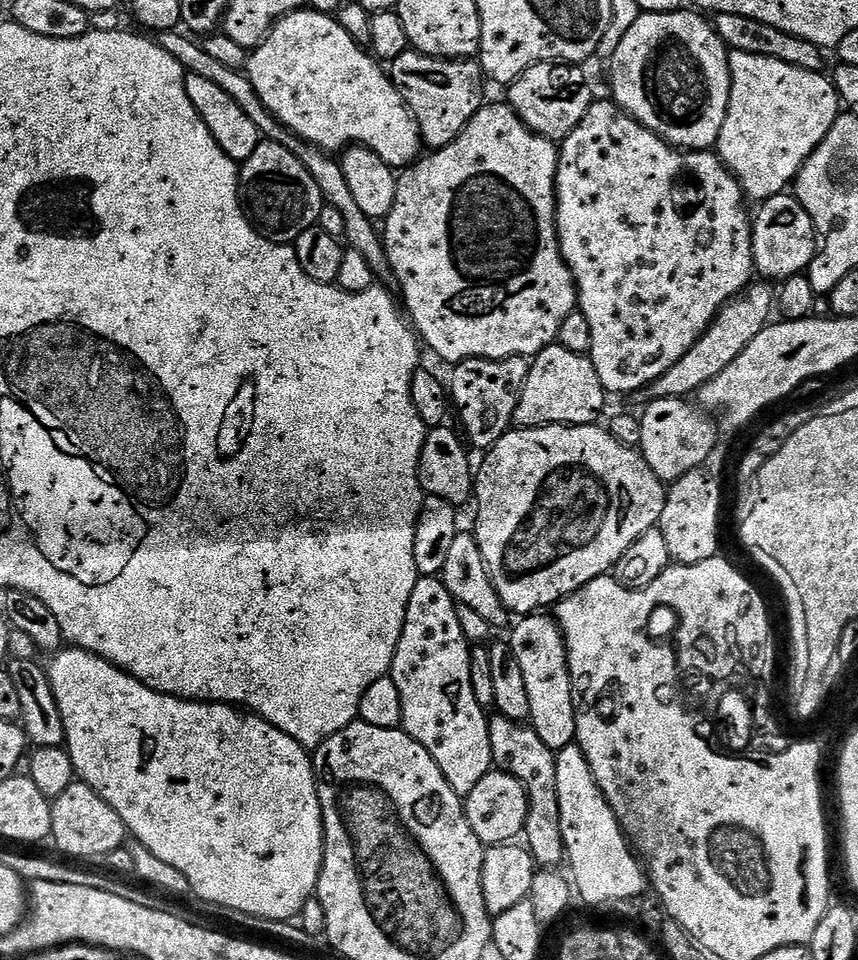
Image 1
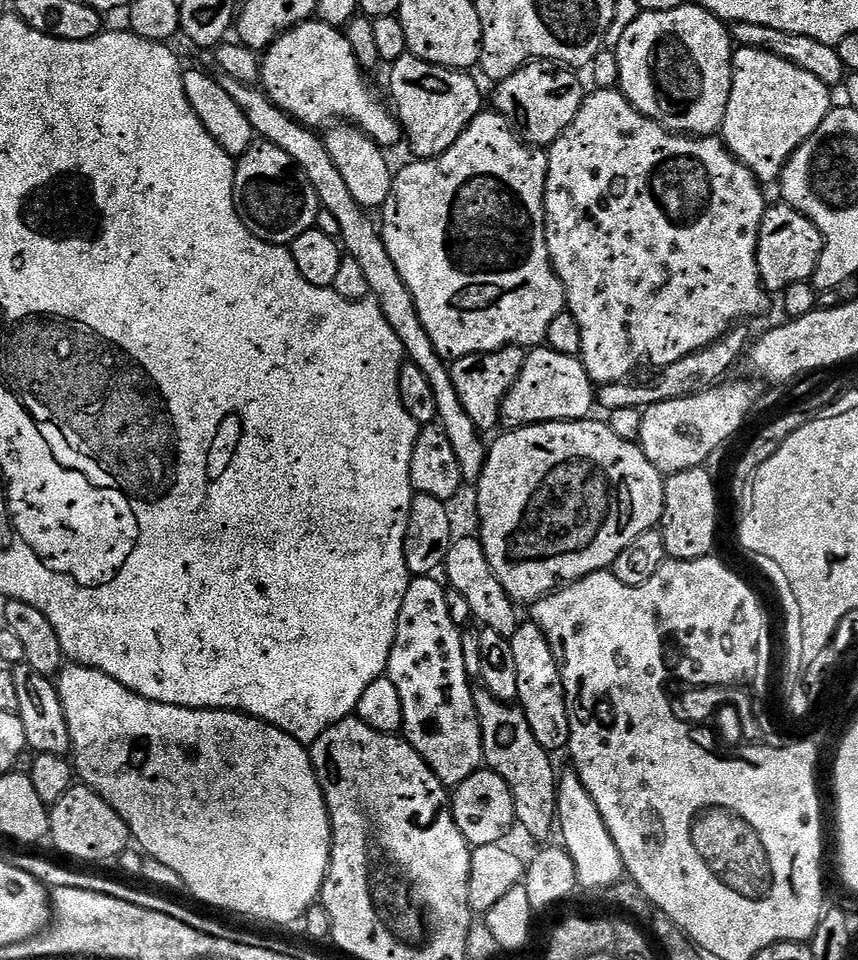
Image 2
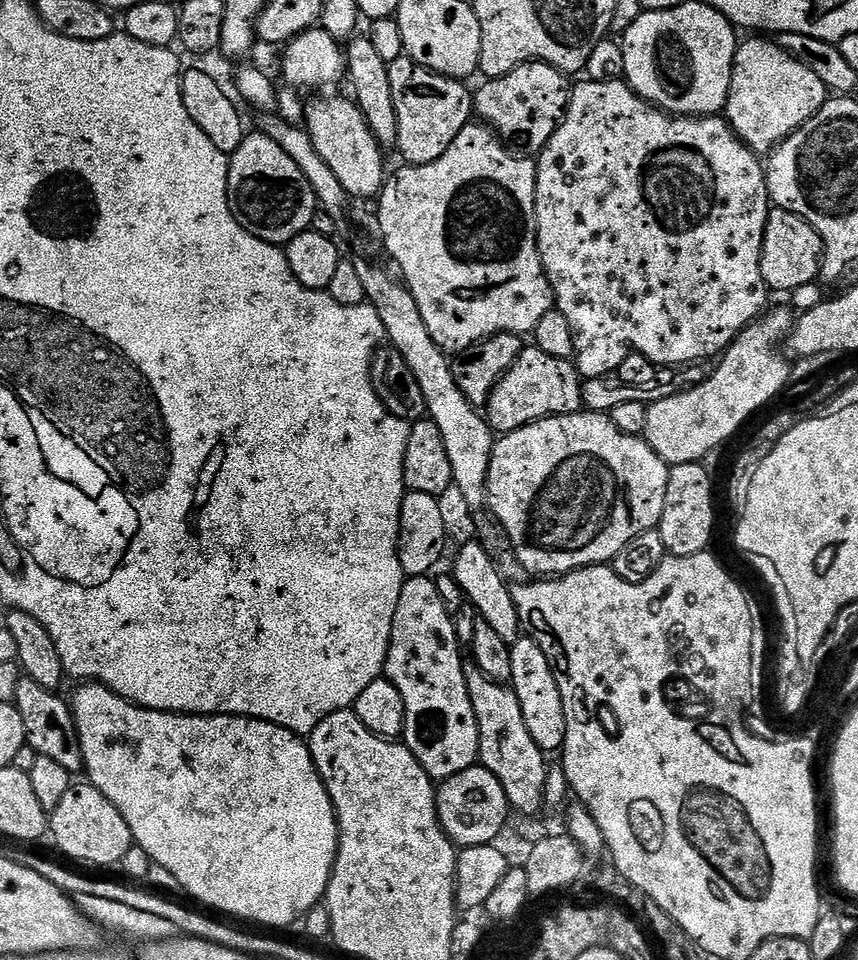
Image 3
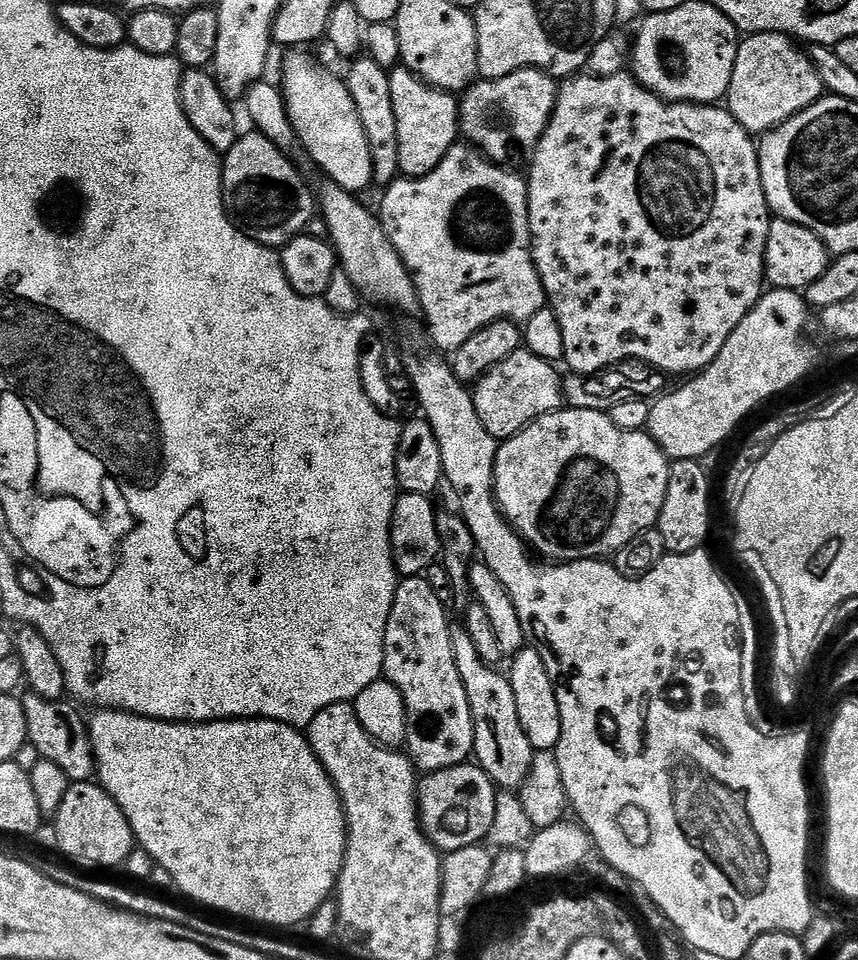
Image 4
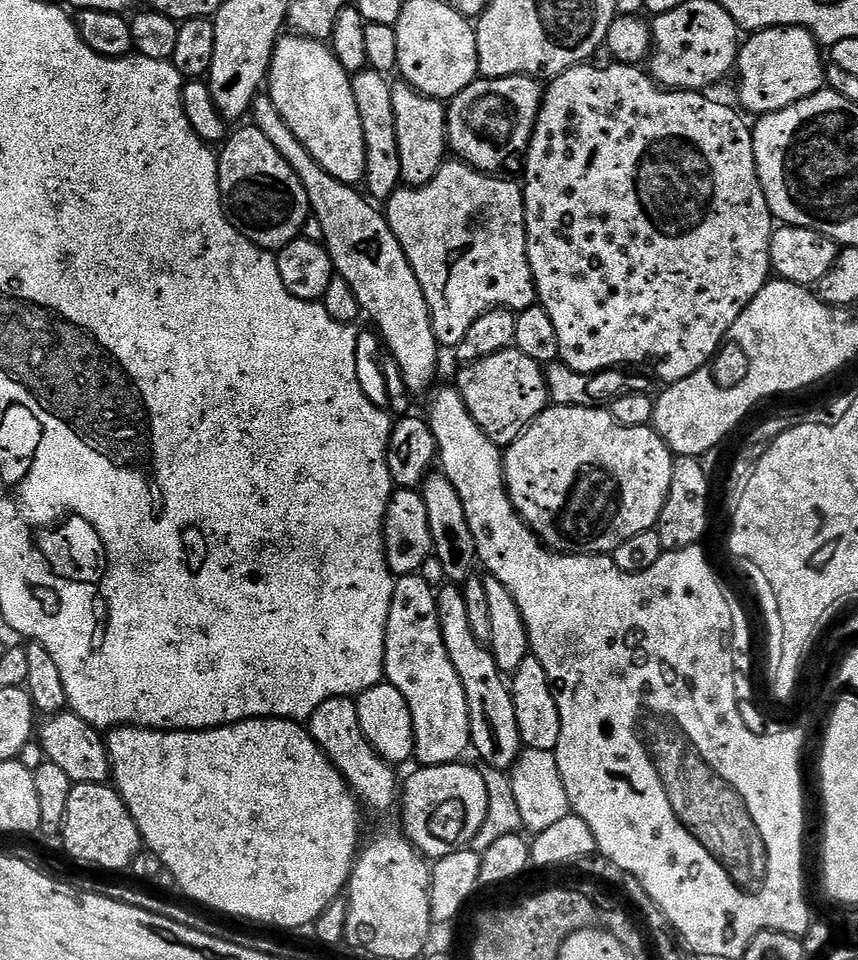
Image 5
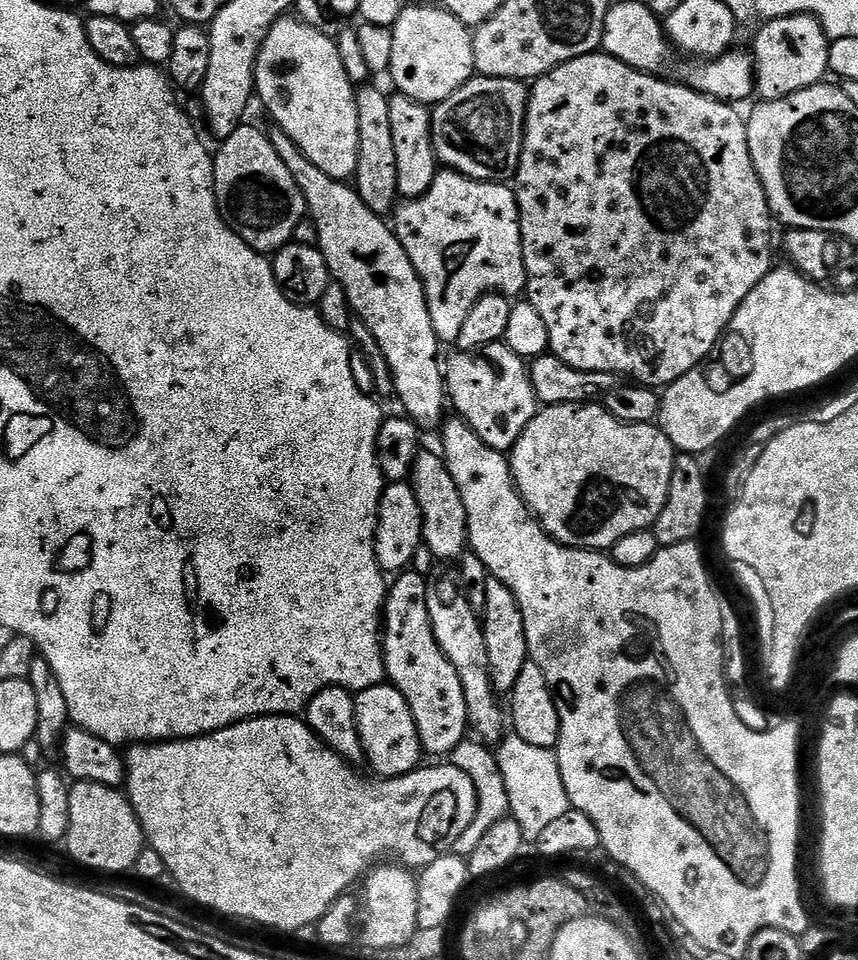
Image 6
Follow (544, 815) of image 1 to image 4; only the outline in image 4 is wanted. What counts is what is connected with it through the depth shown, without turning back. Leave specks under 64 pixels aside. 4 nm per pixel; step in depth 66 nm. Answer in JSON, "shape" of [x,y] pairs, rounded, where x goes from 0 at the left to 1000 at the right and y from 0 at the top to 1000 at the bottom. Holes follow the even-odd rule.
{"shape":[[[540,652],[528,653],[527,672],[529,673],[529,691],[534,693],[534,706],[538,706],[538,715],[543,719],[543,727],[548,731],[548,744],[552,752],[554,795],[559,797],[573,816],[583,823],[605,823],[611,820],[618,806],[618,798],[622,781],[618,777],[618,769],[613,769],[613,760],[608,760],[608,752],[604,752],[604,735],[599,732],[599,719],[594,715],[591,703],[575,693],[562,690],[552,669],[548,669],[548,660]]]}

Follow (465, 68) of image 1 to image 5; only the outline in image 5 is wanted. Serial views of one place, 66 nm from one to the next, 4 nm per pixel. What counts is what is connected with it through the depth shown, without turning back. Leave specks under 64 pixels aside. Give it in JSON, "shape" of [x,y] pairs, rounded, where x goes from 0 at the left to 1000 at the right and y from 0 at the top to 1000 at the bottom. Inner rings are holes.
{"shape":[[[470,85],[457,88],[459,131],[464,131],[464,169],[469,169],[467,189],[477,196],[501,191],[506,181],[520,170],[522,136],[519,109],[503,100],[494,100]],[[519,158],[519,163],[517,163]]]}

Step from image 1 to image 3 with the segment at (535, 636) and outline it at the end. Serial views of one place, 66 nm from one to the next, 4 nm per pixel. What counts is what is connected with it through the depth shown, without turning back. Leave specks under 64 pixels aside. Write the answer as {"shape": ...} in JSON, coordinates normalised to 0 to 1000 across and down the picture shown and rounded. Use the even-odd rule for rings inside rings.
{"shape":[[[607,665],[597,672],[594,698],[594,716],[604,727],[604,735],[608,735],[608,748],[613,748],[613,760],[618,760],[618,769],[622,769],[625,776],[636,785],[652,784],[660,769],[660,744],[643,691],[625,667]]]}

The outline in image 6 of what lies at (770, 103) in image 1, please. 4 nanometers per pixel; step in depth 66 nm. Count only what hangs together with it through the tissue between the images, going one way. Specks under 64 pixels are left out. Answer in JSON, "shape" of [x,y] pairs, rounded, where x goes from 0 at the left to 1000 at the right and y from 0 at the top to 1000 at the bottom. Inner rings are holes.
{"shape":[[[913,17],[885,26],[886,34],[874,49],[879,68],[879,96],[887,105],[906,104],[957,86],[966,78],[965,36],[946,17]]]}

